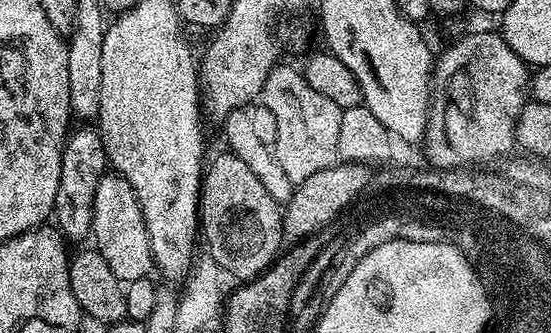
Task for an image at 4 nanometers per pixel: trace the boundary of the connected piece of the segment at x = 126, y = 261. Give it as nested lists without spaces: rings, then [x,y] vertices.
[[[106,172],[99,180],[99,188],[95,188],[95,208],[93,209],[92,241],[95,248],[107,260],[111,272],[123,284],[140,278],[150,277],[154,269],[151,240],[147,236],[147,224],[143,218],[143,208],[139,208],[139,200],[127,184],[127,180],[116,172]]]

